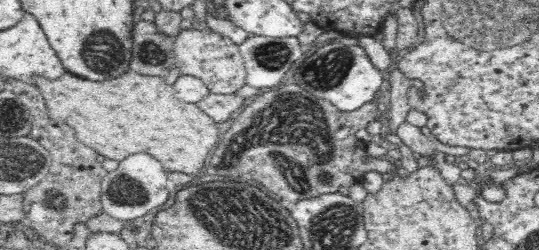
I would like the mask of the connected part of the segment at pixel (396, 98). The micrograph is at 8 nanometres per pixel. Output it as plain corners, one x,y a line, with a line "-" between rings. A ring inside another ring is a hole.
394,68
390,73
390,98
389,98
389,131
396,133
398,126
402,122
407,122
410,103
408,103
408,88
412,87
411,80
398,68

